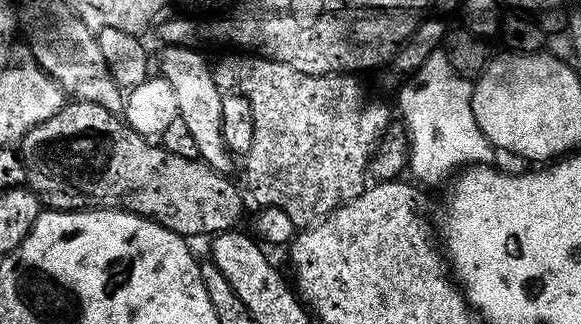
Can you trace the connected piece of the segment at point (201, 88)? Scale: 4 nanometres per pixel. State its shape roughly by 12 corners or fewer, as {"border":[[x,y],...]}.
{"border":[[165,46],[159,74],[200,159],[232,173],[223,90],[196,47]]}

